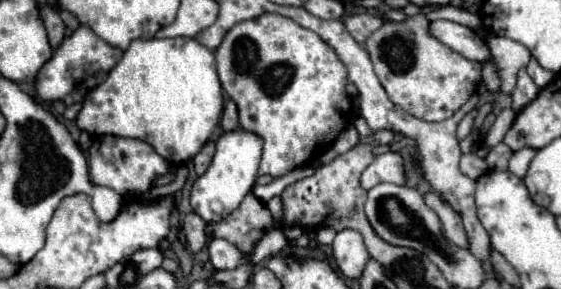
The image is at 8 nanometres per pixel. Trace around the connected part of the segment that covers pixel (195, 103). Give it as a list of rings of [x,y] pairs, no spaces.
[[[187,37],[147,39],[147,41],[137,39],[123,53],[121,61],[111,69],[109,77],[85,97],[83,109],[77,115],[77,125],[87,133],[133,137],[147,141],[171,165],[183,165],[201,151],[201,147],[213,133],[215,125],[219,123],[221,111],[223,111],[223,89],[215,73],[213,51],[203,47],[199,41]]]

